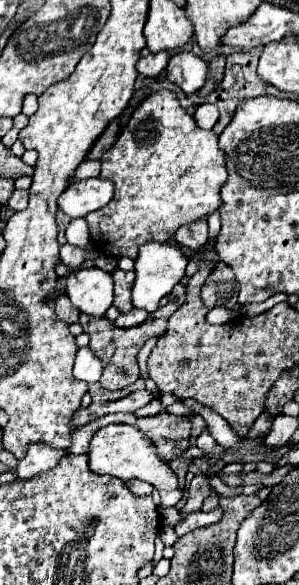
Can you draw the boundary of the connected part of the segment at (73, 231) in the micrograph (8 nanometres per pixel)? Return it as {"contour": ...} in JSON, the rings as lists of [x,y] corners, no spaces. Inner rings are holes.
{"contour":[[[72,219],[68,229],[66,229],[66,239],[68,243],[74,243],[76,247],[88,251],[92,241],[90,241],[90,231],[88,231],[88,225],[84,219]]]}

